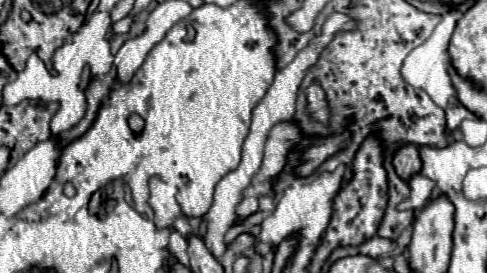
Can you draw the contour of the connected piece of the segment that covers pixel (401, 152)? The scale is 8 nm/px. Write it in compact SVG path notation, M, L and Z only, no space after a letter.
M411 143L407 145L401 145L395 153L393 153L393 167L397 171L397 175L407 181L411 175L419 173L421 169L421 159L419 159L419 149Z

